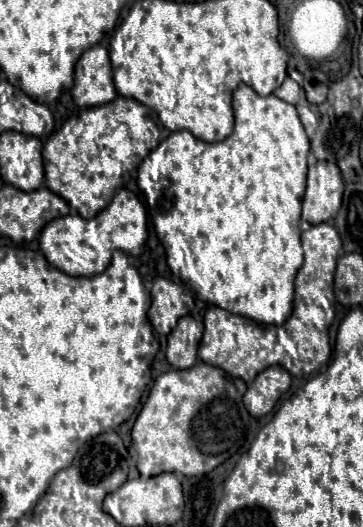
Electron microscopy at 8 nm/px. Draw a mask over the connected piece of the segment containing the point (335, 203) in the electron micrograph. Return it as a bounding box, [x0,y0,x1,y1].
[302,161,344,225]

